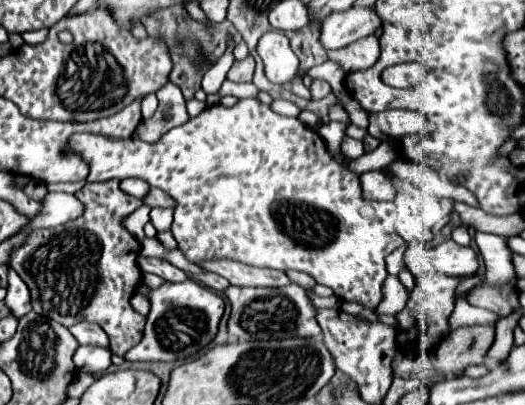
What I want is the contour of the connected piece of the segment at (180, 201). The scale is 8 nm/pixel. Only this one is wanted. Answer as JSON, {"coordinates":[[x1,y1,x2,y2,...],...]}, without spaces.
{"coordinates":[[243,98,231,108,225,108,221,104,213,104,213,106,205,108,199,116,189,118,185,124,169,130,155,144,147,144,147,142,135,137,113,139,95,134,75,134,75,136,69,138,67,150,73,152,73,154,79,154,81,158,87,160,87,164,89,164,87,182,107,182,111,178,115,178,115,180,143,178,149,186,161,188,163,192,173,196,177,206,175,206,175,220,173,220,171,232,173,232,173,236,177,240,179,250,185,254,187,260,195,262,195,264,203,262,203,260,209,260,209,258,233,258,237,262,263,266,263,268,275,268,275,270,283,270,283,272,285,270,299,270,299,272,311,274,317,284,329,286,335,292,335,296,341,298,341,300,357,302,357,304,361,304,361,306,365,306,369,310,375,310,379,306,379,302,383,300,381,286,383,286,383,280,387,278,385,256,389,256,393,250,401,248,401,236,395,232,395,214,397,214,395,204,393,202,373,202,373,200,361,198,359,176,355,172,343,168,341,164,337,164,331,158,323,138,319,138,319,134,315,130,301,124,297,118,289,118,289,116,281,116,281,114,273,112,271,106,261,104,257,98]]}

